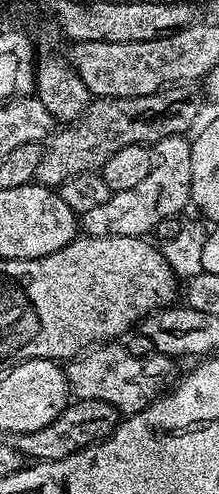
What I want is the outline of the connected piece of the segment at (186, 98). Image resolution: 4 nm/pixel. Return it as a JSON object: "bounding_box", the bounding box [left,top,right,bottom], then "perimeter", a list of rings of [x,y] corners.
{"bounding_box":[36,86,197,190],"perimeter":[[[174,86],[135,98],[94,99],[78,120],[52,133],[49,149],[46,147],[42,151],[37,166],[36,183],[57,190],[63,182],[67,182],[67,178],[84,172],[96,173],[107,158],[111,158],[115,150],[123,150],[123,146],[153,146],[168,136],[188,133],[188,128],[197,120],[197,104],[189,90],[185,86]]]}

